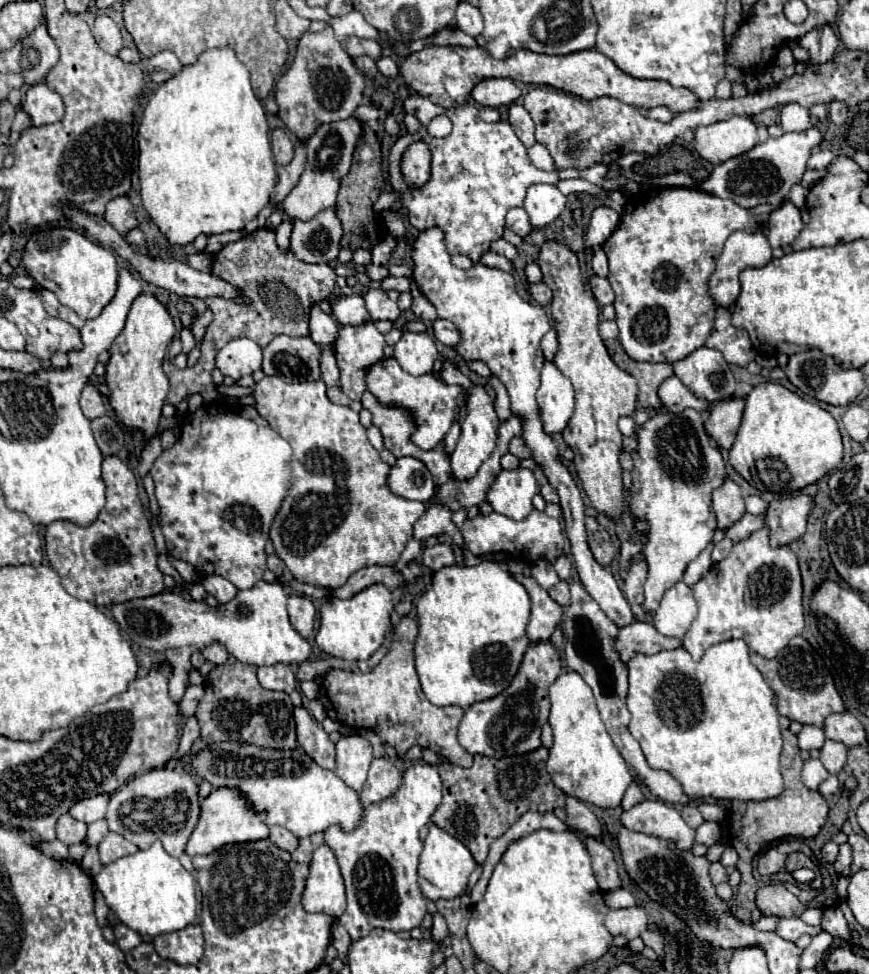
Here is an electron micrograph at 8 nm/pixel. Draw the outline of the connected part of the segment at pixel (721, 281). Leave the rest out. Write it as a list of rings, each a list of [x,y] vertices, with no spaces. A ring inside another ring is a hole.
[[[761,231],[757,233],[733,233],[727,243],[725,243],[725,249],[721,253],[721,257],[717,259],[717,267],[713,271],[713,275],[709,277],[709,295],[715,303],[715,307],[731,307],[737,297],[739,297],[739,273],[745,269],[745,267],[763,267],[771,261],[771,245],[769,241],[765,239],[765,235]]]

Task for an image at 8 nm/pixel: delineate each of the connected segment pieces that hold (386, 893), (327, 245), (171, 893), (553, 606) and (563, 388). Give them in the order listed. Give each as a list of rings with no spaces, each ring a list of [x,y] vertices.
[[[415,763],[405,769],[401,785],[391,797],[365,807],[363,819],[353,831],[345,831],[339,825],[331,825],[325,829],[325,843],[333,849],[347,887],[347,909],[339,917],[339,921],[345,925],[353,941],[365,937],[375,927],[383,927],[389,931],[411,931],[421,925],[427,909],[425,909],[425,897],[417,883],[417,863],[423,851],[419,833],[429,823],[431,815],[441,803],[441,789],[443,783],[435,765]]]
[[[333,209],[317,213],[311,221],[293,221],[289,251],[305,263],[331,263],[339,255],[341,223]]]
[[[159,841],[145,851],[137,851],[129,857],[121,857],[121,861],[113,861],[113,865],[105,865],[93,883],[95,889],[103,893],[117,919],[141,935],[157,937],[175,933],[191,925],[197,917],[195,879],[175,857],[165,853]]]
[[[513,575],[529,593],[531,599],[531,619],[527,625],[527,637],[531,641],[547,641],[553,633],[553,629],[557,627],[557,623],[561,623],[563,617],[563,609],[559,603],[555,603],[549,593],[537,585],[537,581],[533,577],[527,575]]]
[[[545,361],[541,369],[541,385],[537,389],[537,405],[541,413],[543,431],[547,435],[563,433],[573,415],[573,385],[561,371]]]

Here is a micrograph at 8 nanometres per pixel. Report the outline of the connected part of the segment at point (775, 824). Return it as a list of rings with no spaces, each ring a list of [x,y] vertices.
[[[787,729],[783,731],[783,757],[781,757],[781,773],[785,779],[785,791],[779,797],[767,799],[767,801],[733,801],[729,809],[729,815],[727,815],[727,825],[729,825],[729,835],[731,835],[729,843],[739,853],[737,869],[741,871],[741,883],[733,897],[733,909],[735,909],[737,919],[747,925],[751,923],[751,911],[755,909],[755,891],[759,887],[759,883],[755,881],[751,873],[751,867],[753,867],[751,863],[753,863],[753,857],[759,853],[759,849],[783,837],[811,839],[819,833],[819,829],[823,827],[827,819],[829,807],[825,799],[819,795],[819,791],[813,791],[803,785],[801,767],[803,767],[803,759],[799,755],[797,737]]]

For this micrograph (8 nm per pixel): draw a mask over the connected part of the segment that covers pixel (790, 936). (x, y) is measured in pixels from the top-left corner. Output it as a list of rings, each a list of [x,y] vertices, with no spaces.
[[[779,919],[777,921],[777,929],[775,933],[787,941],[797,941],[803,933],[809,933],[809,935],[817,935],[821,931],[821,927],[809,927],[805,925],[801,919]]]

